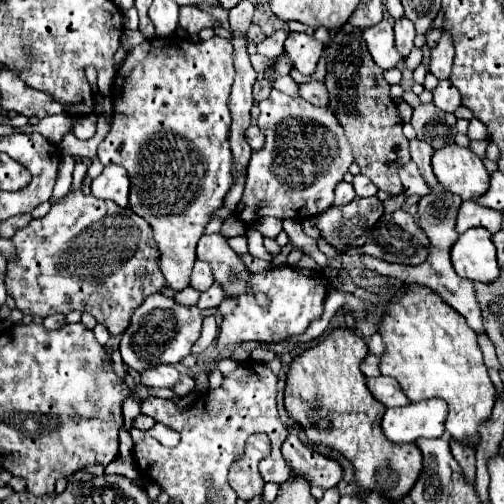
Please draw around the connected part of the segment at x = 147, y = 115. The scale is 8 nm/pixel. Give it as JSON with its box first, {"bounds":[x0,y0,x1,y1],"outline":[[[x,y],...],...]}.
{"bounds":[96,35,234,291],"outline":[[[170,35],[154,37],[132,47],[112,83],[112,129],[98,145],[96,155],[102,165],[116,163],[128,171],[130,207],[150,223],[160,249],[160,271],[166,277],[166,285],[174,291],[182,291],[190,285],[196,243],[234,183],[232,151],[228,145],[232,123],[228,101],[234,75],[234,47],[230,41],[212,37],[210,41],[192,43]]]}

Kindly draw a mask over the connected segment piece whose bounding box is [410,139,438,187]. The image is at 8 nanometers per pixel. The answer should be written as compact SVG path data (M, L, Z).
M412 139L410 141L410 157L418 165L418 169L422 171L422 175L428 181L430 187L434 187L438 183L436 177L434 177L434 173L432 173L432 163L430 163L432 153L434 153L434 149L428 147L428 143L424 143L420 139Z

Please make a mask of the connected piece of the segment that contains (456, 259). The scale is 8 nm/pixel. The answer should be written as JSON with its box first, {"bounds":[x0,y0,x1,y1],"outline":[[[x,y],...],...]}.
{"bounds":[450,227,500,283],"outline":[[[472,227],[464,231],[452,247],[450,257],[456,273],[470,281],[490,283],[500,271],[492,233],[484,231],[484,227]]]}

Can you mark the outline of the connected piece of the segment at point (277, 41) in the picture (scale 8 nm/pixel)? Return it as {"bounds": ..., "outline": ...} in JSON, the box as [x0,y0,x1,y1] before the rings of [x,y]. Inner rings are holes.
{"bounds":[258,31,288,57],"outline":[[[276,31],[276,33],[272,33],[270,37],[266,37],[266,39],[262,39],[260,43],[258,43],[258,53],[262,53],[262,55],[266,55],[266,57],[278,57],[278,55],[282,55],[284,53],[284,41],[286,41],[286,37],[288,37],[288,31]]]}

